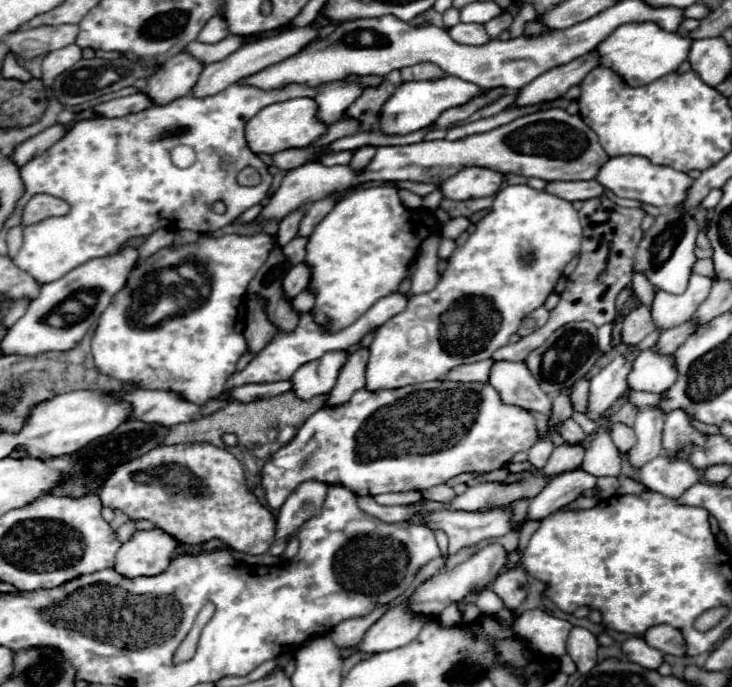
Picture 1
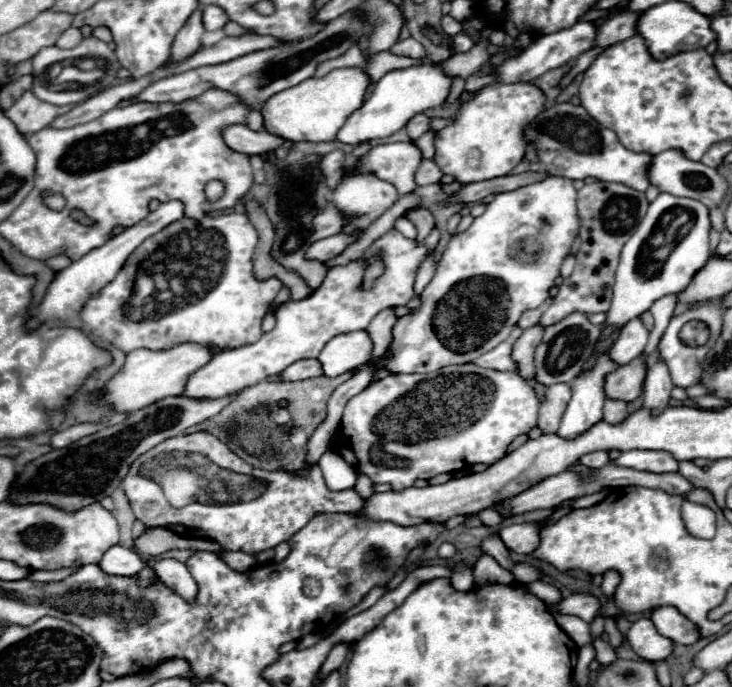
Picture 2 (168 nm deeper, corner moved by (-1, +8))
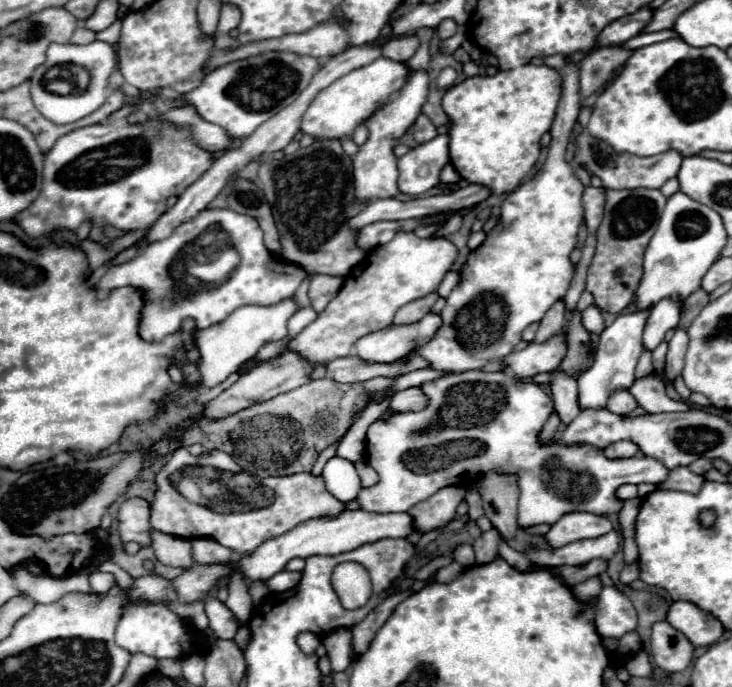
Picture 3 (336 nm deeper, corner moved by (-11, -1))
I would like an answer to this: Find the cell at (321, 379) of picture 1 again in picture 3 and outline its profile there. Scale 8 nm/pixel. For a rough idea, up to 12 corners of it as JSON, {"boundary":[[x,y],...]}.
{"boundary":[[440,314],[356,342],[366,362],[394,362],[430,342]]}

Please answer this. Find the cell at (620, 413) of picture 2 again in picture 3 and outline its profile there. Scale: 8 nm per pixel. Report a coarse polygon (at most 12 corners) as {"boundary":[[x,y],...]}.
{"boundary":[[614,390],[608,410],[620,416],[636,408],[630,390]]}

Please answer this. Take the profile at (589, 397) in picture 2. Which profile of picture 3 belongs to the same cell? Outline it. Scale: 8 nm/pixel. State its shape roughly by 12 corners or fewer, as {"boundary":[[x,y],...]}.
{"boundary":[[648,310],[620,314],[578,378],[582,408],[630,388]]}

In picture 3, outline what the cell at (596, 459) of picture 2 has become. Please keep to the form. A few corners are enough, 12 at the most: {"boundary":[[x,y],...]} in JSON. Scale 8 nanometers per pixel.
{"boundary":[[614,442],[606,448],[608,458],[630,458],[640,448],[634,442]]}

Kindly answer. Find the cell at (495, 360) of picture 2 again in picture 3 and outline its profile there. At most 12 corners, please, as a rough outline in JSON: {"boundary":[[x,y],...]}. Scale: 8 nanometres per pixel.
{"boundary":[[564,330],[502,362],[518,376],[550,372],[564,358]]}

